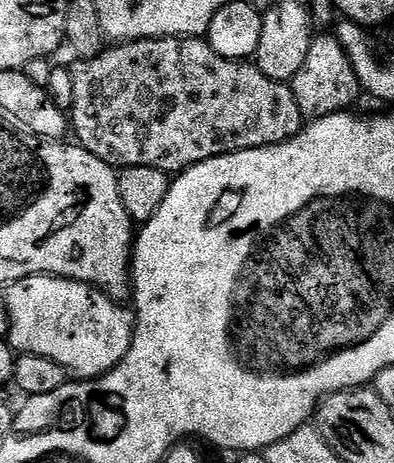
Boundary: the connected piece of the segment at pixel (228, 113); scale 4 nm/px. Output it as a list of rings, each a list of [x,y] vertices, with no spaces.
[[[152,36],[150,39],[115,42],[96,52],[94,56],[79,58],[76,64],[70,65],[70,70],[73,78],[73,102],[69,109],[69,124],[73,129],[73,136],[75,132],[74,139],[97,158],[120,169],[129,166],[153,166],[168,174],[178,174],[193,164],[200,164],[214,156],[223,156],[227,152],[237,152],[240,148],[263,148],[266,144],[279,144],[280,141],[297,135],[305,126],[305,117],[302,110],[298,108],[290,83],[269,78],[254,63],[230,60],[217,54],[217,50],[213,50],[213,46],[203,38]]]

